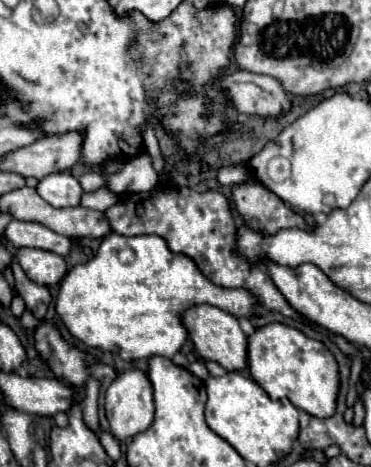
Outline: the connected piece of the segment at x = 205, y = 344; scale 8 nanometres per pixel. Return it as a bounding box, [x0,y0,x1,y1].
[182,305,248,371]

